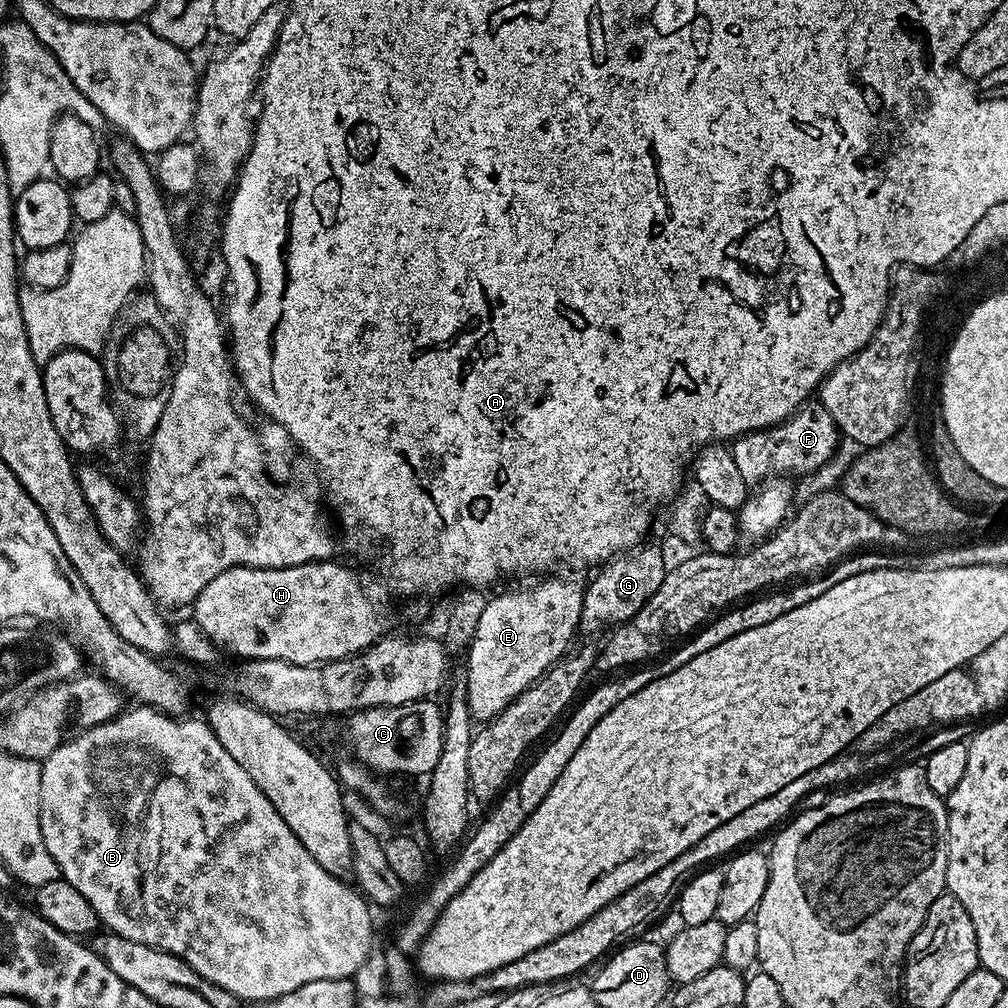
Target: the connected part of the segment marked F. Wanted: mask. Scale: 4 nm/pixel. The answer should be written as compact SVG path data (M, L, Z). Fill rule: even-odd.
M809 402L772 428L750 432L747 436L737 436L731 441L730 447L742 478L746 478L749 486L755 486L773 474L805 474L818 471L836 452L837 443L838 429L826 406L819 402Z

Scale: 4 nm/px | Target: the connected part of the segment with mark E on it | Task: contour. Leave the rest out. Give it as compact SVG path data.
M540 578L537 584L532 584L529 588L516 588L513 592L504 592L501 596L496 596L485 603L482 614L478 618L478 626L474 630L473 644L469 648L468 652L468 670L469 670L469 696L468 704L469 710L473 717L477 721L487 722L493 720L499 712L506 710L506 706L510 706L510 702L514 702L514 698L518 694L522 694L526 689L530 687L536 680L541 680L548 669L553 664L558 663L564 655L573 647L574 641L572 639L578 636L578 629L580 626L580 615L582 614L583 596L585 591L585 585L575 584L572 580L544 580L548 578Z

